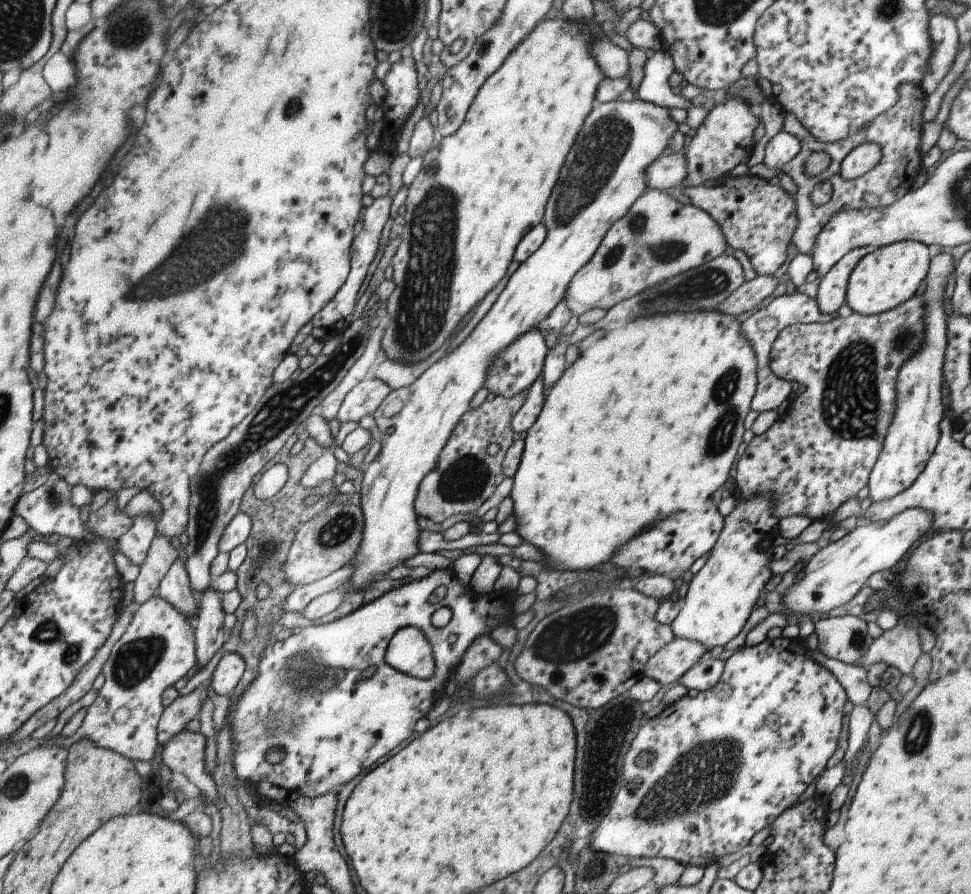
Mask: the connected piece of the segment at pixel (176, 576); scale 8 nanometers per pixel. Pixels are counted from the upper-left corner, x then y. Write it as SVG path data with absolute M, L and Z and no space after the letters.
M178 558L174 564L170 565L166 576L160 581L157 595L166 600L168 604L172 604L176 610L184 612L190 624L195 622L198 597L190 586L185 562L180 562Z

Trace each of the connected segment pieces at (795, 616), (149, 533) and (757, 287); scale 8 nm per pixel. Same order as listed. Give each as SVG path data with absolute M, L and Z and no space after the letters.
M908 508L886 522L867 522L838 541L830 543L812 556L804 567L804 578L797 580L784 594L784 612L788 622L800 620L804 614L828 614L848 604L874 572L894 568L910 547L932 528L934 516L924 508Z
M150 514L134 516L130 530L117 540L120 552L130 558L132 565L141 565L147 557L155 537L156 522L156 518Z
M773 275L757 276L754 280L745 281L738 290L734 290L722 304L718 304L713 310L730 314L730 316L738 316L758 306L766 296L770 296L776 290L777 285L778 278Z

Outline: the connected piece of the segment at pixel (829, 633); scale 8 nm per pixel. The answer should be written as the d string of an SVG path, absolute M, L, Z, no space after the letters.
M854 615L822 618L816 622L815 631L818 635L817 650L828 658L836 659L849 665L856 665L856 662L868 652L868 648L874 642L874 638L868 633L866 620Z

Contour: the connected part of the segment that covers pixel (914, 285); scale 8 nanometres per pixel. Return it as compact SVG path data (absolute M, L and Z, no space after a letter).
M913 240L898 241L870 251L850 273L846 303L864 316L892 310L917 294L926 279L934 249Z

